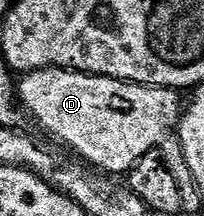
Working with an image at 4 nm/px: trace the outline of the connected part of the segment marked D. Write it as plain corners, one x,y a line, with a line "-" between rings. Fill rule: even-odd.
61,68
26,73
17,84
18,103
39,123
40,130
76,152
84,165
100,168
95,170
103,174
130,173
141,157
156,151
176,131
181,115
179,96
174,88
130,84

